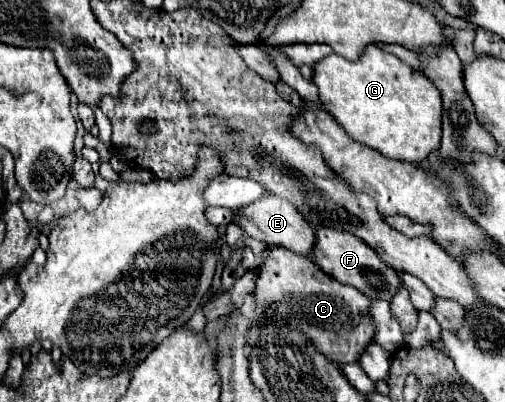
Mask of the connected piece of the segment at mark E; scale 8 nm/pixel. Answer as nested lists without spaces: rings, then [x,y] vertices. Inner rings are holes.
[[[266,194],[264,200],[258,200],[246,208],[242,208],[238,212],[238,216],[234,218],[234,222],[240,224],[248,236],[252,236],[256,240],[264,240],[270,246],[282,246],[282,248],[292,250],[294,254],[302,254],[302,256],[310,256],[314,242],[316,242],[314,228],[298,212],[298,208],[294,204],[290,204],[288,200],[282,200],[274,194]]]

